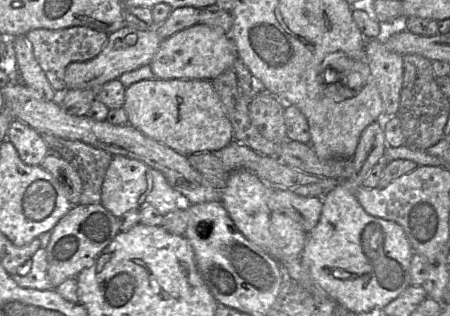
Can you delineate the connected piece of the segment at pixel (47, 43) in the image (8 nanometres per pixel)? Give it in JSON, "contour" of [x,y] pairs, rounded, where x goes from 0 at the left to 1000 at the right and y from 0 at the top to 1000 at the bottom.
{"contour":[[[162,82],[129,95],[78,92],[56,111],[71,146],[73,177],[98,225],[111,269],[131,297],[147,288],[144,222],[162,196],[187,196],[211,184],[240,127],[238,104],[198,85]]]}

